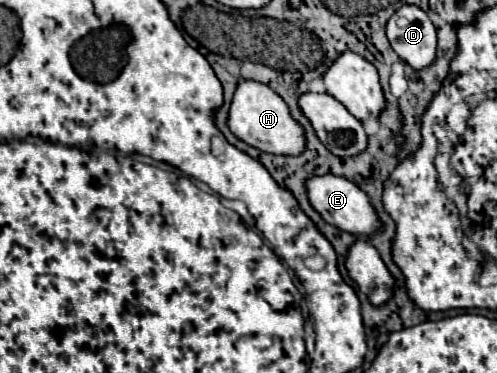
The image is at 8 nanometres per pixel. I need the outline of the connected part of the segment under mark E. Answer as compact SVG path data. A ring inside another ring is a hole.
M326 174L326 176L310 178L306 182L306 190L308 190L310 204L328 224L332 224L332 226L336 226L344 232L350 232L354 236L362 236L362 238L370 238L370 236L374 236L376 232L382 230L382 224L378 220L374 206L370 204L370 198L354 182L340 178L340 176Z

